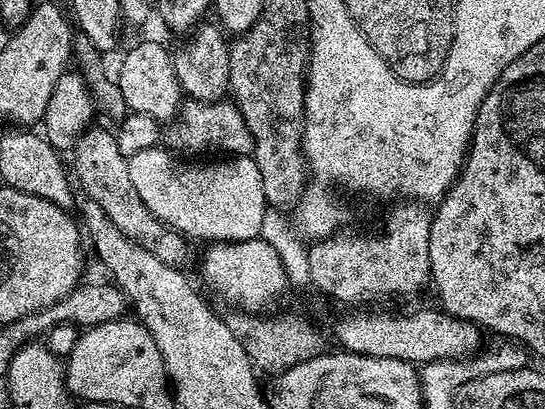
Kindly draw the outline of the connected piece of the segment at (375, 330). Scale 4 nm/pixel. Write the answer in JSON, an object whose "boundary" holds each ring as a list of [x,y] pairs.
{"boundary":[[[353,309],[333,327],[333,335],[346,351],[371,357],[391,357],[414,365],[433,363],[440,359],[464,359],[482,350],[482,328],[440,309],[413,311],[410,315],[392,315],[389,311]]]}

